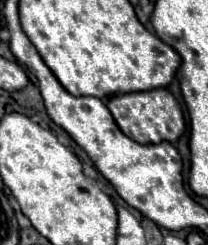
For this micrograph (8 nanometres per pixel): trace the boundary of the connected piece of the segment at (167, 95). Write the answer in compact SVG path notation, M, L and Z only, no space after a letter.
M150 89L150 91L140 91L140 93L126 93L126 95L116 95L108 101L108 109L122 129L124 135L138 143L160 143L160 141L170 141L174 143L182 133L184 133L184 115L176 99L168 89Z

